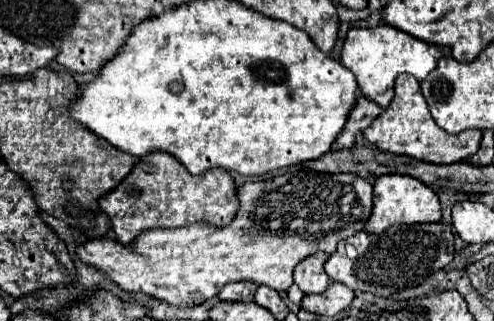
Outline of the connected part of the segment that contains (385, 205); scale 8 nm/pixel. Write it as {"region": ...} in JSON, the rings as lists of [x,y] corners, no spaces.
{"region":[[[381,175],[373,185],[373,213],[365,223],[365,231],[371,235],[381,235],[393,225],[415,225],[415,223],[439,223],[441,207],[439,197],[431,187],[425,187],[419,179],[409,179],[405,175]]]}

